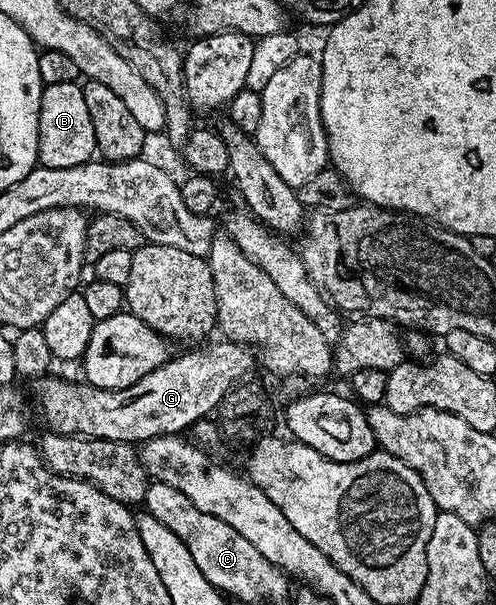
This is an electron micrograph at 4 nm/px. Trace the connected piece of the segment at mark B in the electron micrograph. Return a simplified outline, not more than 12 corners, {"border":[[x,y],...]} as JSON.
{"border":[[41,49],[39,165],[97,153],[78,64]]}

